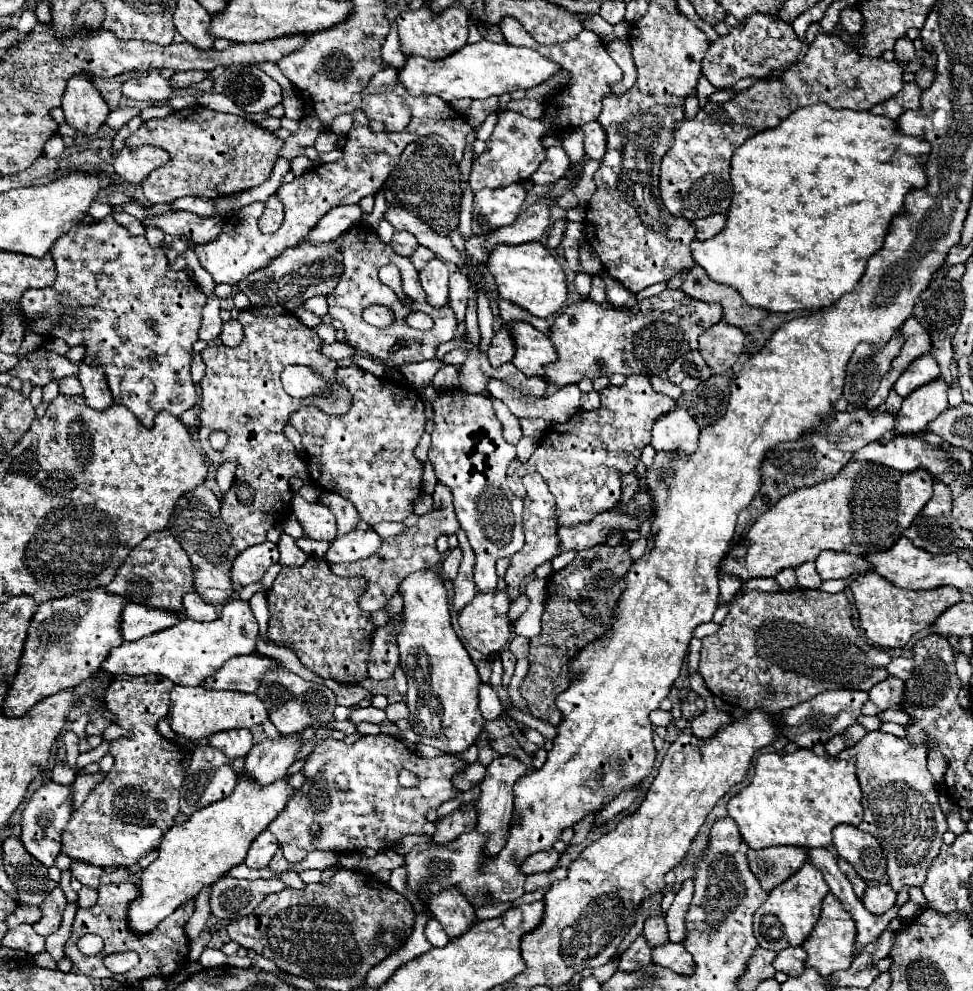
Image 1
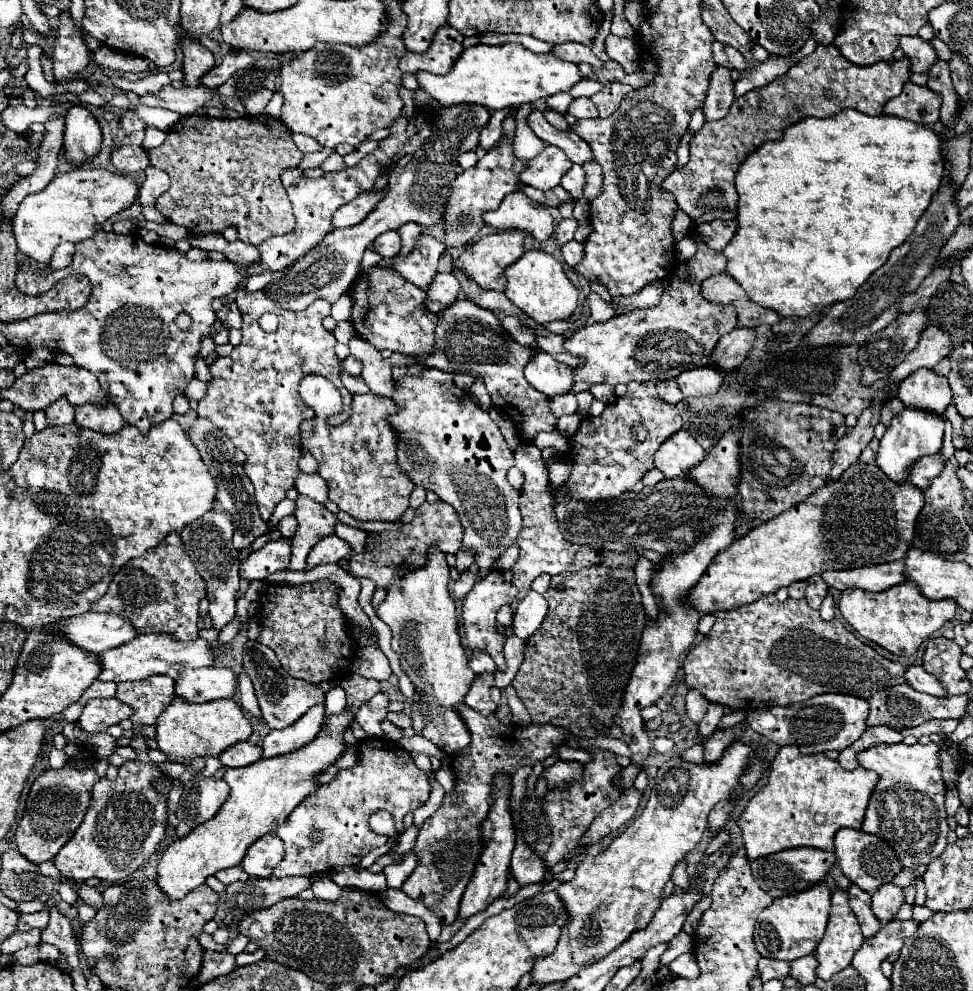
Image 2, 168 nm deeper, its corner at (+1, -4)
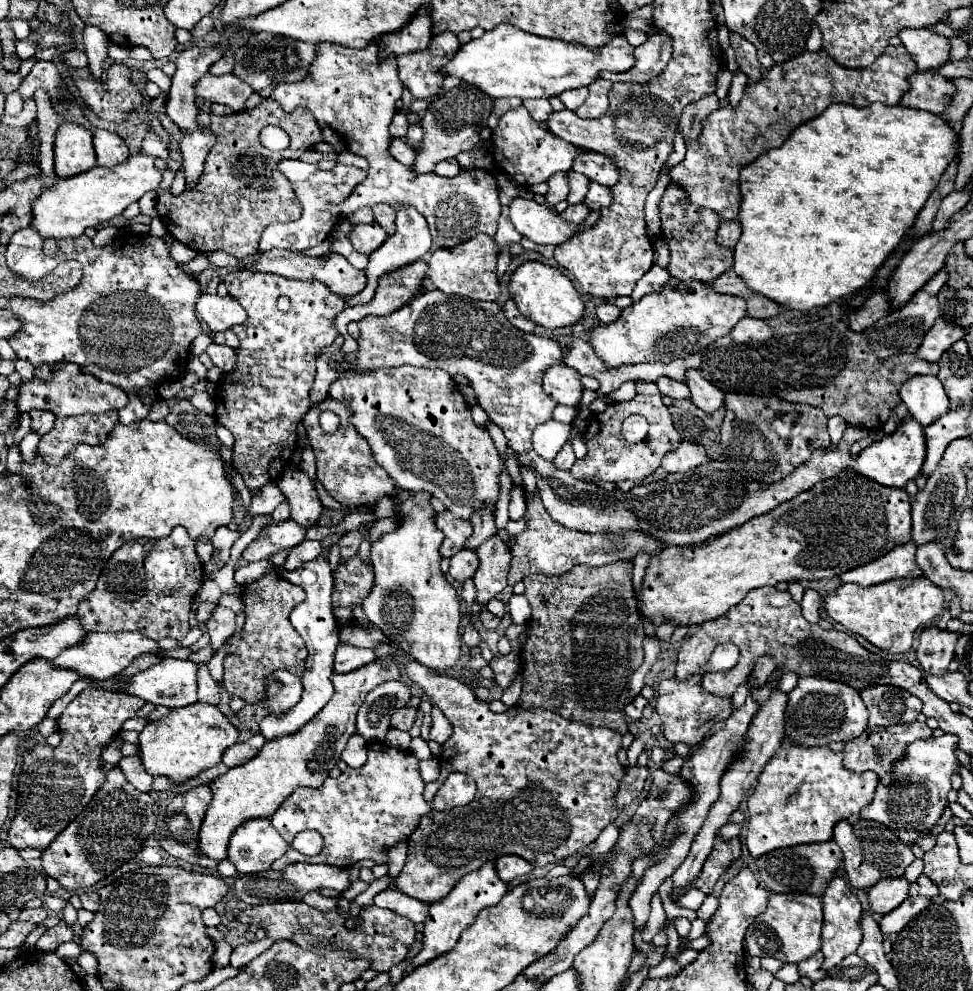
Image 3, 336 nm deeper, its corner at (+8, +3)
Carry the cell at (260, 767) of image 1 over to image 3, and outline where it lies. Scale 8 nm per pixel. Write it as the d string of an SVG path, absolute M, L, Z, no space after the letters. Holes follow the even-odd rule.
M324 538L322 540L322 554L318 558L314 558L312 562L306 562L306 566L300 566L294 572L286 572L286 570L278 570L282 574L282 578L302 586L306 590L306 600L302 604L298 604L292 612L290 612L290 622L292 626L298 630L298 634L304 638L306 648L310 652L308 662L306 662L306 672L302 676L302 684L304 684L304 694L302 700L292 706L290 710L282 712L282 714L268 714L262 722L260 722L260 732L266 736L266 740L272 740L276 736L286 736L286 734L294 734L298 732L304 724L308 724L330 700L330 696L334 694L330 676L332 676L332 662L334 662L334 650L340 642L338 638L338 626L334 622L332 616L332 570L328 566L328 552L332 548L332 540Z

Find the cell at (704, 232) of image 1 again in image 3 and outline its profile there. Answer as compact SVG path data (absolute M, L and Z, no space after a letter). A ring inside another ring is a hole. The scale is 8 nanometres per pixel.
M734 220L722 222L716 240L718 240L718 244L722 244L722 246L726 246L726 248L734 248L736 242L738 242L738 238L740 238L740 232L742 232L740 222L734 222Z

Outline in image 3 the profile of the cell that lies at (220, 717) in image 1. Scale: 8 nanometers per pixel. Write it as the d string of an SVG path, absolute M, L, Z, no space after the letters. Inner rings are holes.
M196 702L184 708L172 708L166 718L150 722L138 736L140 760L150 776L166 776L174 784L186 784L202 770L222 762L226 748L236 744L238 730L220 712L218 706Z

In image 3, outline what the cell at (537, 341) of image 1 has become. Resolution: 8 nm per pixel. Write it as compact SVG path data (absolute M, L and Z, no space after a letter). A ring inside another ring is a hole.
M552 366L544 374L544 392L558 404L578 406L584 386L580 382L580 374L568 366Z

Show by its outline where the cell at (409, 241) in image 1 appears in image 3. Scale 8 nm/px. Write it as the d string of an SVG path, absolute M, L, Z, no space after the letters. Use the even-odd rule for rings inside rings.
M376 222L370 224L360 224L354 226L348 234L354 250L362 252L362 254L372 254L378 246L382 246L382 242L386 240L386 234L382 230L382 226L378 226Z

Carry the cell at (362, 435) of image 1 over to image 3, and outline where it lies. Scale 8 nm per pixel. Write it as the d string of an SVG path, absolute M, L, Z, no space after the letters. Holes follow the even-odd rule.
M326 398L324 402L314 406L314 410L310 410L304 416L304 428L310 438L314 456L316 456L316 468L318 468L316 476L320 478L320 482L324 484L324 488L330 492L330 496L334 500L338 500L340 504L344 504L348 508L354 508L354 506L374 504L380 496L392 494L392 490L396 488L392 478L376 464L366 440L350 426L350 410L346 410L346 406L340 406L340 402ZM324 410L332 410L340 418L340 426L334 434L324 432L318 424L318 416Z

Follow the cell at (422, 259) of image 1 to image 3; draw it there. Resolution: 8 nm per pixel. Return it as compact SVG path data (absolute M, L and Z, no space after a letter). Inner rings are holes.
M376 204L372 208L374 212L374 220L386 230L386 234L394 234L394 218L396 218L396 210L388 204Z

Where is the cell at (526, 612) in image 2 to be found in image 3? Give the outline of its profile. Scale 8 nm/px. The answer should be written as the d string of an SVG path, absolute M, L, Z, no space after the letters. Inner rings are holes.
M512 596L508 602L508 612L514 624L526 624L530 620L530 604L526 602L526 596Z

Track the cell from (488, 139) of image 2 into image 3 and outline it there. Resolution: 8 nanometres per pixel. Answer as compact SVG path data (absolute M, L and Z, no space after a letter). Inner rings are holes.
M500 98L500 100L496 100L496 102L494 102L494 110L492 110L490 118L488 118L488 126L494 130L494 128L498 126L500 116L502 116L504 112L512 110L512 108L518 108L520 104L522 104L520 98Z

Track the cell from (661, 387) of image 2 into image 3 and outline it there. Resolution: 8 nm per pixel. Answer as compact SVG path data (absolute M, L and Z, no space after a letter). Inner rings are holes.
M658 378L656 386L662 394L666 394L670 398L678 398L678 400L690 400L692 398L688 386L682 382L674 382L672 378Z

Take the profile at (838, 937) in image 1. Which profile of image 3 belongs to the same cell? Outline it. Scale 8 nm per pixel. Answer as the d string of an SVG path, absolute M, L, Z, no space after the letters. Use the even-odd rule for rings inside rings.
M834 878L824 896L822 896L822 904L824 904L824 928L822 928L822 952L826 956L826 970L836 968L848 954L854 954L856 948L862 942L862 930L860 930L860 920L862 920L862 904L856 898L856 894L852 892L852 888L846 884L844 878Z

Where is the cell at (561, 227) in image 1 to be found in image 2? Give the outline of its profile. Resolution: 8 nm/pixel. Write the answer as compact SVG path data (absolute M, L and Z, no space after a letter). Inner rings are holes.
M563 219L557 229L555 229L555 243L561 247L565 243L569 243L573 239L573 233L577 229L577 221L575 219Z

